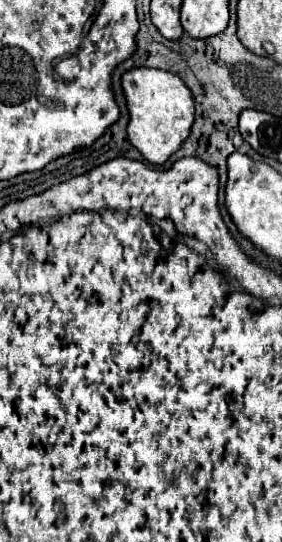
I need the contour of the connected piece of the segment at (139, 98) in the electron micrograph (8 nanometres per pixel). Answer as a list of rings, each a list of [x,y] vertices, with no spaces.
[[[133,68],[121,76],[121,88],[125,94],[129,124],[127,136],[133,148],[141,152],[151,164],[165,164],[167,158],[179,150],[189,136],[193,124],[193,96],[183,80],[171,72],[155,68]]]

